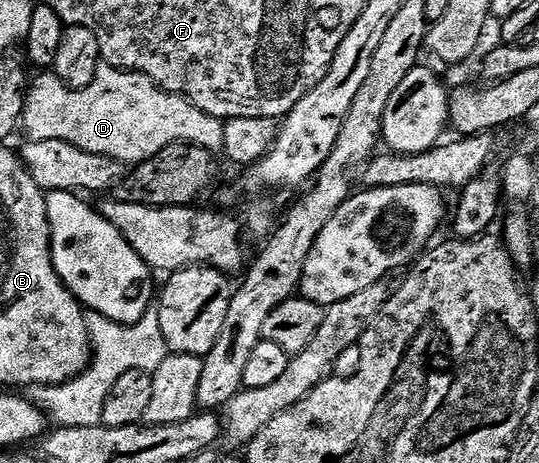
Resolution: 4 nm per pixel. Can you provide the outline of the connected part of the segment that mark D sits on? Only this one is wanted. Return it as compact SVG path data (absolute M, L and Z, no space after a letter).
M99 62L96 77L87 87L71 89L53 73L38 73L26 88L21 126L27 140L68 141L76 149L112 157L123 165L151 159L173 143L200 145L212 153L222 150L223 120L204 113L181 95L171 95L146 75L122 71Z

